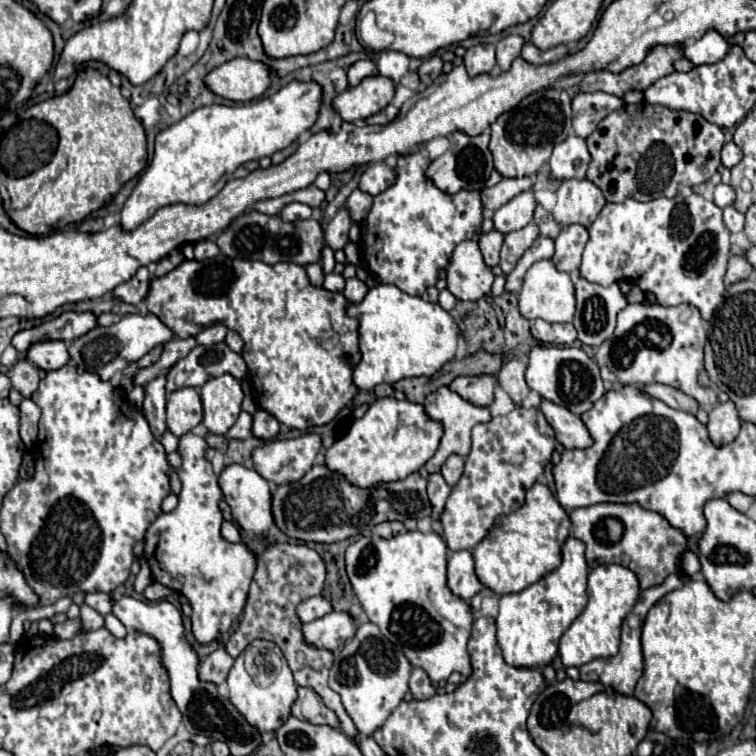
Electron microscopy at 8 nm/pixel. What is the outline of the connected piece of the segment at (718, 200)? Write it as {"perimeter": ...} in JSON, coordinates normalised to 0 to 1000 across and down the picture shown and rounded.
{"perimeter":[[[951,243],[951,246],[946,249],[943,267],[946,267],[951,275],[967,272],[967,270],[972,267],[972,262],[975,262],[975,257],[970,254],[970,249],[967,249],[967,246],[962,246],[962,243]]]}

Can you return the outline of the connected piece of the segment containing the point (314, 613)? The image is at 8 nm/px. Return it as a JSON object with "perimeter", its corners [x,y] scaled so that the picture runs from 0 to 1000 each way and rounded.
{"perimeter":[[[414,788],[393,802],[393,815],[398,817],[398,823],[414,823],[435,810],[440,810],[440,799],[430,788]]]}

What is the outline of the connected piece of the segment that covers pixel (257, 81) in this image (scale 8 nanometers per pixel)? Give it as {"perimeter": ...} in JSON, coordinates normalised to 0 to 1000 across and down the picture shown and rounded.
{"perimeter":[[[308,77],[271,101],[274,116],[300,132],[327,135],[343,130],[358,106],[358,95],[351,85],[329,77]]]}

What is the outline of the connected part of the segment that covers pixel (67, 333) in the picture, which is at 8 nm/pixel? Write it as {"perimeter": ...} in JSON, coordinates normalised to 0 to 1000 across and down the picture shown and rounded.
{"perimeter":[[[83,413],[81,418],[75,418],[70,423],[60,423],[57,429],[46,431],[41,437],[30,437],[30,439],[20,442],[15,455],[25,466],[33,468],[44,452],[57,452],[57,450],[94,452],[94,450],[115,442],[126,431],[128,431],[128,418],[123,413]]]}

